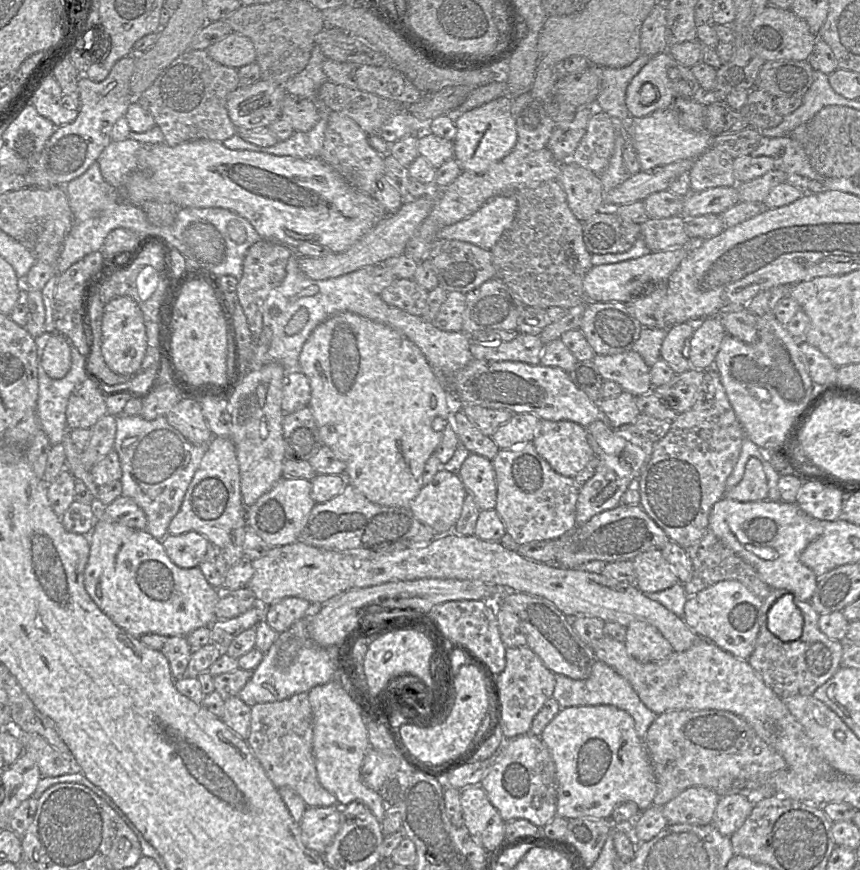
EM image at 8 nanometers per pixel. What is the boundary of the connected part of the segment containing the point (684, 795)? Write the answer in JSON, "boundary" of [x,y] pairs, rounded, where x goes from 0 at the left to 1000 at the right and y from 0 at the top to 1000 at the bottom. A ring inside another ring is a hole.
{"boundary":[[[802,905],[770,928],[777,948],[824,948],[837,915],[819,905]]]}

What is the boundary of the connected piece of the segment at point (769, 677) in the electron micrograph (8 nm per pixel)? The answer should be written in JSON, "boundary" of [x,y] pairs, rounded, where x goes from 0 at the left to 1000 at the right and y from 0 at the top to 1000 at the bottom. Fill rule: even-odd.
{"boundary":[[[900,677],[887,690],[884,725],[876,751],[870,757],[871,763],[880,771],[890,786],[906,801],[916,799],[945,799],[948,793],[964,782],[978,767],[980,740],[958,729],[952,721],[953,707],[948,702],[941,691],[924,687],[927,698],[935,709],[933,731],[921,738],[910,738],[893,722],[893,703],[900,693],[916,682],[912,677]]]}

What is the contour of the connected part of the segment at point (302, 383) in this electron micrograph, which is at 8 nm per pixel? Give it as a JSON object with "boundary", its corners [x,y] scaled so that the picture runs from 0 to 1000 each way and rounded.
{"boundary":[[[349,425],[334,426],[328,448],[328,471],[341,475],[358,467],[362,459],[362,443],[357,432]]]}

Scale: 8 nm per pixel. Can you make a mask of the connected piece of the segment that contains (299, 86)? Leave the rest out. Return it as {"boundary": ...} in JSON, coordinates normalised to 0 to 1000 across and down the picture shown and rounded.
{"boundary":[[[366,52],[356,77],[328,97],[333,107],[341,111],[369,117],[370,102],[380,93],[374,79],[377,69],[377,63]]]}

